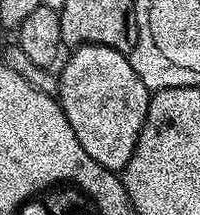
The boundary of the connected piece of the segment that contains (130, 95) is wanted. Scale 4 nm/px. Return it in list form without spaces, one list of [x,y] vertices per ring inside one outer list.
[[[78,45],[59,69],[56,96],[61,110],[75,131],[75,139],[83,143],[83,151],[103,163],[103,167],[120,171],[127,167],[147,115],[151,91],[135,75],[126,54],[102,45]]]

